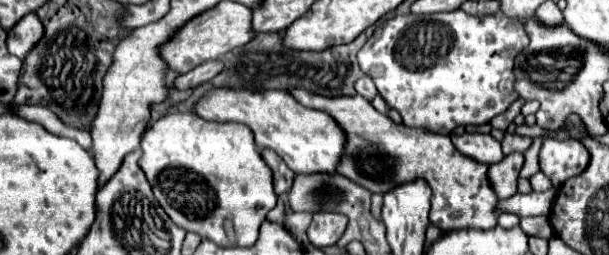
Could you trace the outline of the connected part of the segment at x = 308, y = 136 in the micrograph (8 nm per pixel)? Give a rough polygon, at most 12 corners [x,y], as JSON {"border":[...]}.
{"border":[[212,88],[204,120],[246,124],[296,174],[336,172],[346,136],[284,90]]}

